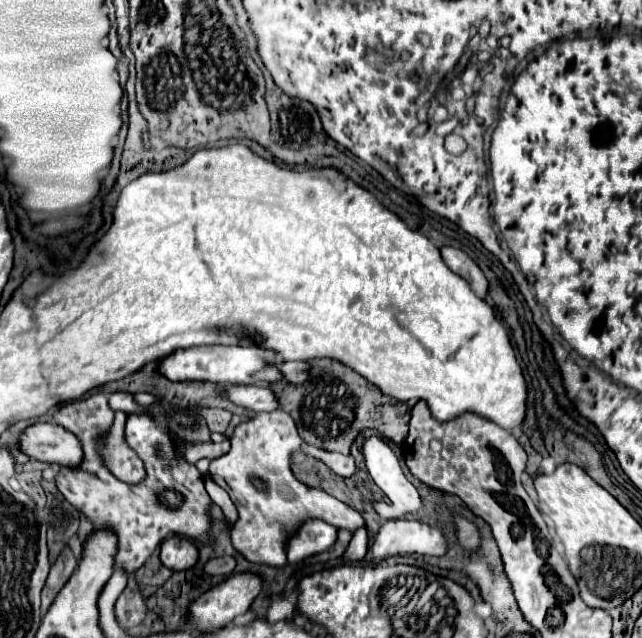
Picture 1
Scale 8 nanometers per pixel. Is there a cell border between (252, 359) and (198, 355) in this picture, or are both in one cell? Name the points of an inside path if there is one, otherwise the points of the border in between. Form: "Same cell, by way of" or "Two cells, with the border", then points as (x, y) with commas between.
Same cell, by way of (225, 355)

